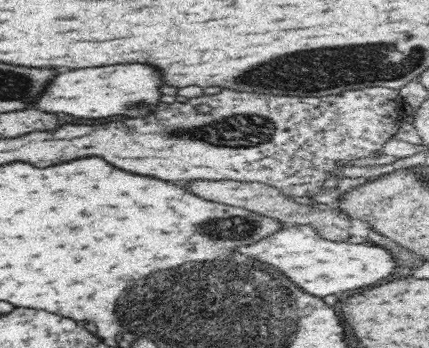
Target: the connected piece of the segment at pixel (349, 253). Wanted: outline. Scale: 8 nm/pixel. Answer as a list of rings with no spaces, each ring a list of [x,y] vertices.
[[[309,224],[285,225],[280,231],[257,241],[255,245],[245,245],[245,249],[239,251],[277,267],[281,274],[287,275],[303,291],[319,297],[367,287],[371,283],[387,279],[397,267],[393,259],[394,250],[367,243],[329,241],[323,239]]]

